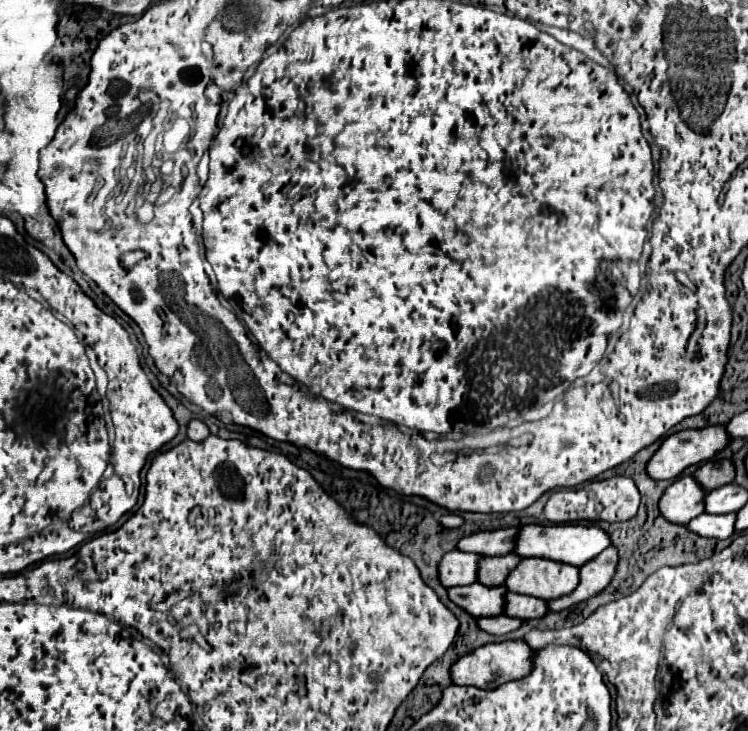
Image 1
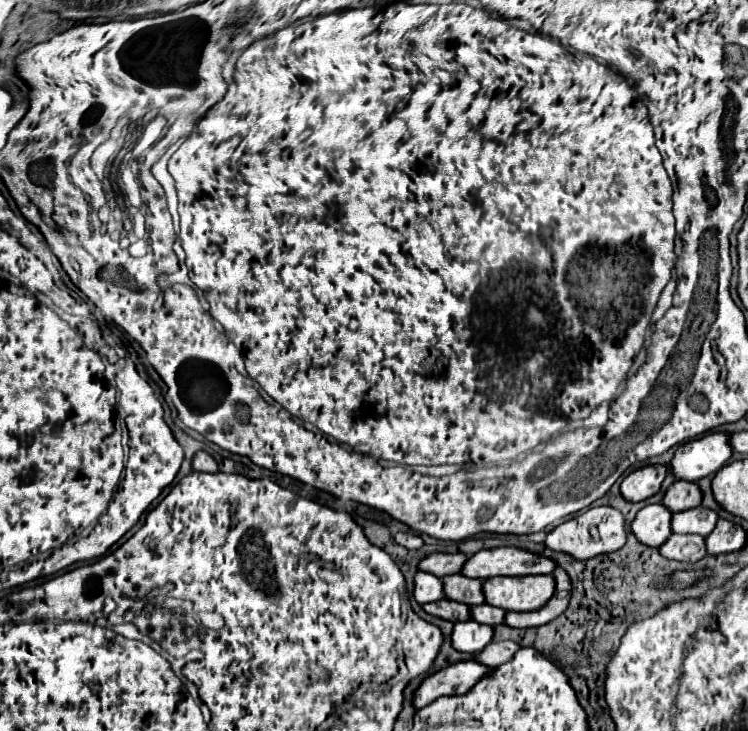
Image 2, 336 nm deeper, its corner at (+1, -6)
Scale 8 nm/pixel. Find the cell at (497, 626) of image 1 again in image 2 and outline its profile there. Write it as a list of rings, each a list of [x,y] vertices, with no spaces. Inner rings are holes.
[[[476,621],[454,623],[452,647],[462,653],[480,653],[492,641],[492,627],[480,625]]]

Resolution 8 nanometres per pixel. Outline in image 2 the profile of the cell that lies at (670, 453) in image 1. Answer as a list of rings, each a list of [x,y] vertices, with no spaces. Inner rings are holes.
[[[646,465],[636,471],[632,471],[620,485],[620,491],[624,499],[636,503],[644,501],[660,491],[660,485],[666,477],[666,467],[664,465]]]

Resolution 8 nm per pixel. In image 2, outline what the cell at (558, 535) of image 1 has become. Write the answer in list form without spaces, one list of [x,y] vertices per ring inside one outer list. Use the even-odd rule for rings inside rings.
[[[496,547],[496,549],[482,549],[466,559],[460,573],[470,579],[490,579],[496,575],[508,577],[524,577],[524,575],[538,575],[550,573],[556,565],[540,555],[534,555],[524,549],[516,547]]]

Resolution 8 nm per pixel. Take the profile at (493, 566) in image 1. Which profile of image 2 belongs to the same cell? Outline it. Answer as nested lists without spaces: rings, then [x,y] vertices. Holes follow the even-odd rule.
[[[456,573],[456,575],[444,577],[442,583],[444,583],[444,595],[452,601],[460,601],[470,607],[484,603],[480,579],[468,579],[468,577]]]

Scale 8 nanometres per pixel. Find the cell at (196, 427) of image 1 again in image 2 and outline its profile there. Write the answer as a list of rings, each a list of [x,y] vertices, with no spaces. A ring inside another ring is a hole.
[[[198,451],[194,455],[194,461],[192,461],[192,469],[198,471],[198,473],[216,473],[218,471],[218,463],[204,451]]]

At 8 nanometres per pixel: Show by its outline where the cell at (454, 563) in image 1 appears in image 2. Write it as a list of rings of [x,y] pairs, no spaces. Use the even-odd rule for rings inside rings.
[[[418,571],[418,575],[414,577],[414,599],[424,605],[430,601],[440,601],[444,599],[444,589],[442,589],[442,581],[430,573]]]

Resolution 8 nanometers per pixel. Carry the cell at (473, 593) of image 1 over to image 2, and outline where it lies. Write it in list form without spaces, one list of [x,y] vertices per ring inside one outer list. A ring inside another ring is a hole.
[[[440,599],[440,601],[434,601],[434,603],[426,603],[422,609],[428,615],[440,617],[440,619],[446,619],[446,621],[452,621],[452,623],[468,621],[470,619],[468,605],[456,603],[456,601],[450,601],[450,599]]]

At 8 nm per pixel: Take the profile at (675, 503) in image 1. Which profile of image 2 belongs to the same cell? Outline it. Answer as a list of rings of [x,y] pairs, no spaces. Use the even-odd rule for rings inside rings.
[[[646,505],[636,513],[630,529],[640,543],[660,547],[660,543],[664,543],[672,533],[670,519],[672,513],[664,505]]]

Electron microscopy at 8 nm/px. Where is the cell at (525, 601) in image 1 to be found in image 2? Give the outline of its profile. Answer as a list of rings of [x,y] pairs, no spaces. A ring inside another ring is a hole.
[[[488,603],[470,607],[470,611],[472,611],[472,619],[474,619],[476,623],[484,623],[484,625],[490,625],[490,627],[500,625],[500,623],[504,621],[504,615],[506,615],[504,609],[492,607],[492,605],[488,605]]]

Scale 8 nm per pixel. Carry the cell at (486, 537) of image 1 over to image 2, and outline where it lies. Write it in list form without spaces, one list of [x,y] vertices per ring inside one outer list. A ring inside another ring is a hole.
[[[430,553],[428,557],[424,557],[420,561],[420,571],[436,575],[436,577],[446,577],[446,575],[454,575],[460,573],[462,565],[466,561],[466,555],[462,553]]]

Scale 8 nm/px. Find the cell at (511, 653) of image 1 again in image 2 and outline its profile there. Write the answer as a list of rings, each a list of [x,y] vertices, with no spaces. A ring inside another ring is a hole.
[[[474,659],[448,665],[432,675],[428,675],[414,693],[414,709],[430,705],[436,697],[442,695],[464,695],[468,693],[490,669],[482,667]]]

